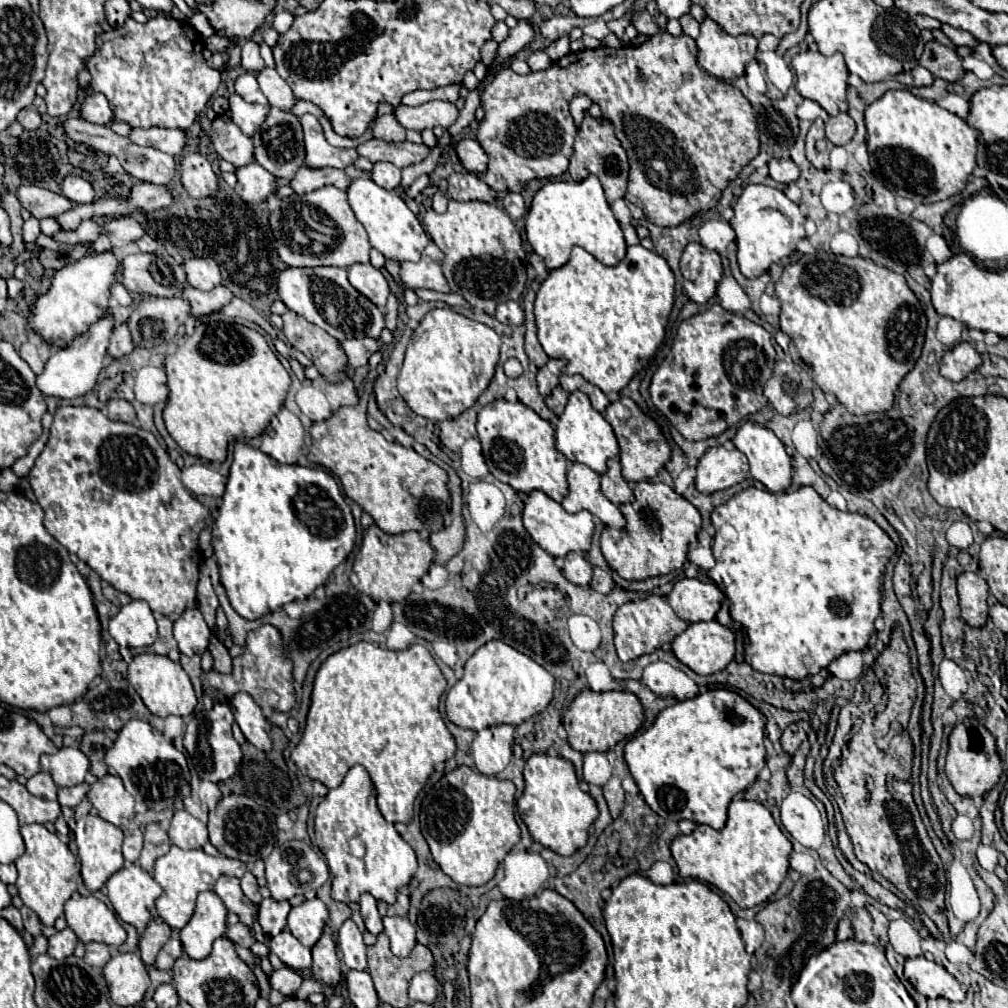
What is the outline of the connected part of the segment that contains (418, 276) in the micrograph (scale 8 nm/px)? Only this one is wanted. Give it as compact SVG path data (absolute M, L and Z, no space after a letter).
M429 241L429 245L425 247L417 263L411 263L411 261L401 263L403 283L407 287L423 287L423 289L449 293L449 285L441 273L443 257L445 255L439 251L439 247L433 241Z

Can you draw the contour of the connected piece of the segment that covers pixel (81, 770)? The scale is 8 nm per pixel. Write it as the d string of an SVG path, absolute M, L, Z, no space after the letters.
M63 747L53 755L41 757L41 771L49 773L59 787L83 783L89 771L89 759L77 747Z

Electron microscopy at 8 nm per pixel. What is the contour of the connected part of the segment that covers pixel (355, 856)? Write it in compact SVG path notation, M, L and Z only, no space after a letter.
M353 765L343 783L329 789L327 797L317 805L315 839L331 871L331 897L341 903L359 901L361 893L371 893L379 901L395 903L397 891L407 885L417 871L415 851L403 841L393 823L383 819L375 803L369 773L361 765Z

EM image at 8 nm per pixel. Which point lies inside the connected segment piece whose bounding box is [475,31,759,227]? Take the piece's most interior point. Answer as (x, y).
(688, 134)

